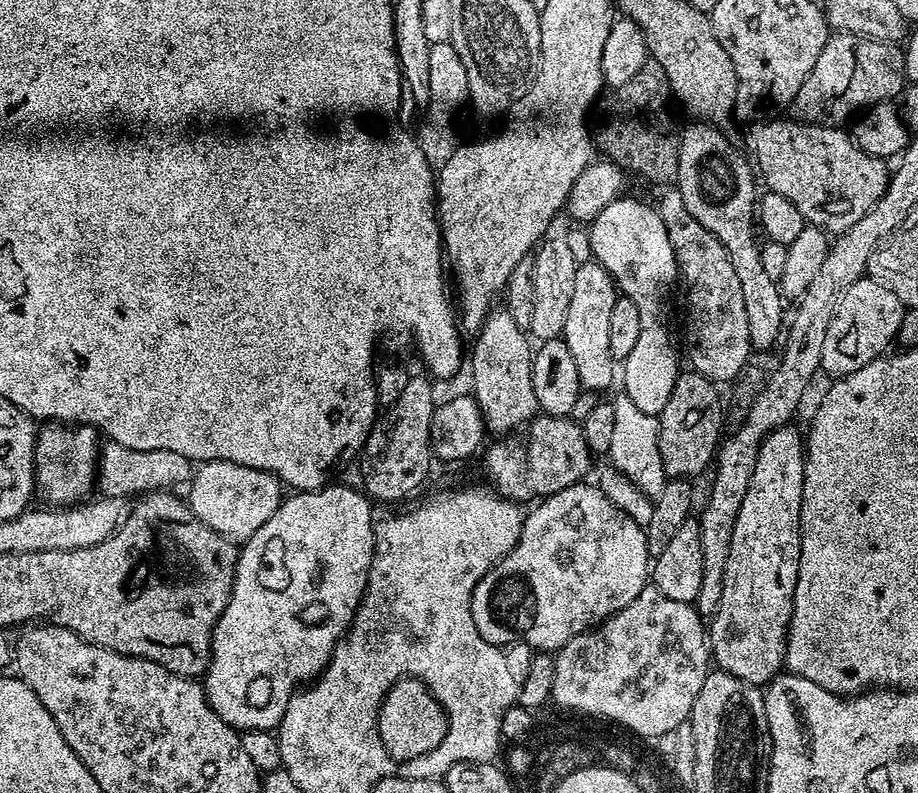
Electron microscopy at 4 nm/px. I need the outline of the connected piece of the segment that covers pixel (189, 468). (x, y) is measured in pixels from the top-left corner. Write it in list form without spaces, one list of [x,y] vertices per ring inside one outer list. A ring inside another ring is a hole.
[[[108,440],[98,448],[98,488],[106,496],[136,498],[145,492],[176,490],[179,484],[184,486],[191,481],[193,471],[193,461],[174,454],[174,450],[130,450],[130,446],[122,446],[117,440]]]

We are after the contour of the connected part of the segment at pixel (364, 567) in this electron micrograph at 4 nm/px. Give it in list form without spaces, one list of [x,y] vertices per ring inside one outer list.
[[[329,483],[323,488],[316,488],[313,492],[296,492],[285,495],[281,499],[278,510],[270,514],[270,518],[251,538],[243,541],[236,558],[236,567],[232,574],[230,595],[226,606],[220,611],[220,617],[212,626],[212,639],[210,641],[210,655],[208,666],[202,673],[202,687],[208,695],[210,706],[222,722],[226,722],[231,728],[240,732],[250,730],[276,730],[280,727],[280,719],[290,702],[293,692],[309,682],[315,681],[323,672],[328,660],[332,657],[332,651],[340,637],[348,630],[348,625],[356,617],[356,607],[360,605],[360,599],[364,596],[364,588],[368,585],[368,567],[372,564],[372,551],[376,545],[376,533],[374,531],[374,519],[372,520],[373,501],[359,487],[347,488],[344,484]]]

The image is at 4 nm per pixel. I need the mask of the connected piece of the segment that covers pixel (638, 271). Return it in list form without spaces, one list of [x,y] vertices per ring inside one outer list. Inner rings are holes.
[[[617,198],[610,201],[605,208],[593,218],[587,225],[587,232],[592,247],[592,255],[595,263],[598,263],[612,275],[617,289],[634,306],[638,306],[638,315],[642,322],[642,331],[638,334],[638,342],[630,358],[622,362],[624,368],[623,395],[638,406],[646,414],[656,416],[663,408],[668,407],[670,402],[670,390],[674,390],[674,382],[679,378],[682,371],[682,356],[676,353],[676,340],[672,337],[672,320],[668,317],[668,299],[672,296],[672,287],[678,284],[678,269],[676,266],[676,255],[674,246],[670,246],[670,234],[662,222],[659,211],[640,200],[628,200],[629,198]]]

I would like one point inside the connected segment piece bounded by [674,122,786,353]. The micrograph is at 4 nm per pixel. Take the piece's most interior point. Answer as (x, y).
(715, 180)

